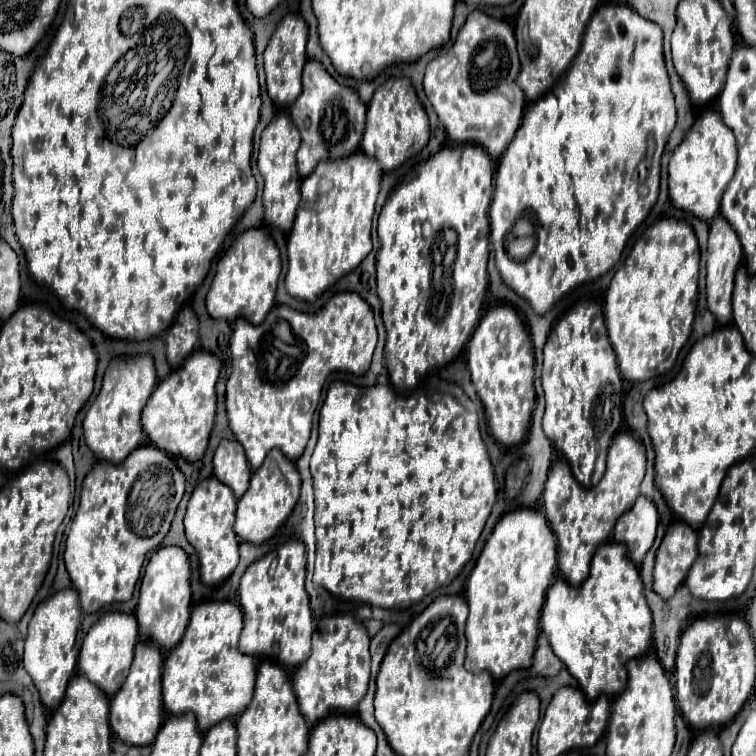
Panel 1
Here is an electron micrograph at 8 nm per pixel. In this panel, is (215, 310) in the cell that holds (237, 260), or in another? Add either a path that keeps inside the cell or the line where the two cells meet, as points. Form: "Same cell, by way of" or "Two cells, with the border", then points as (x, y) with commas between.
Same cell, by way of (223, 273)

